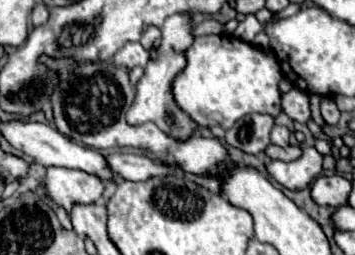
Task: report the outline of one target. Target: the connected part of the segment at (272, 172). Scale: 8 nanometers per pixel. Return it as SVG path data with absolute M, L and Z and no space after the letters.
M305 148L303 156L293 162L271 160L267 164L267 174L287 190L303 190L323 172L323 156L315 148Z

